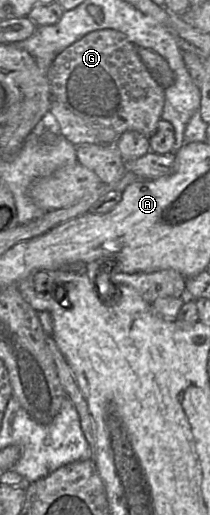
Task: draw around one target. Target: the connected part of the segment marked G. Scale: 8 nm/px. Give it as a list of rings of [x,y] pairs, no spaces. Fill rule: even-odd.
[[[101,29],[93,31],[64,49],[54,58],[48,71],[48,78],[52,97],[89,125],[104,145],[115,145],[116,140],[126,131],[136,131],[149,138],[149,136],[156,130],[157,123],[161,119],[165,102],[165,88],[156,82],[147,67],[142,62],[138,54],[138,47],[131,43],[123,33],[114,29]]]

